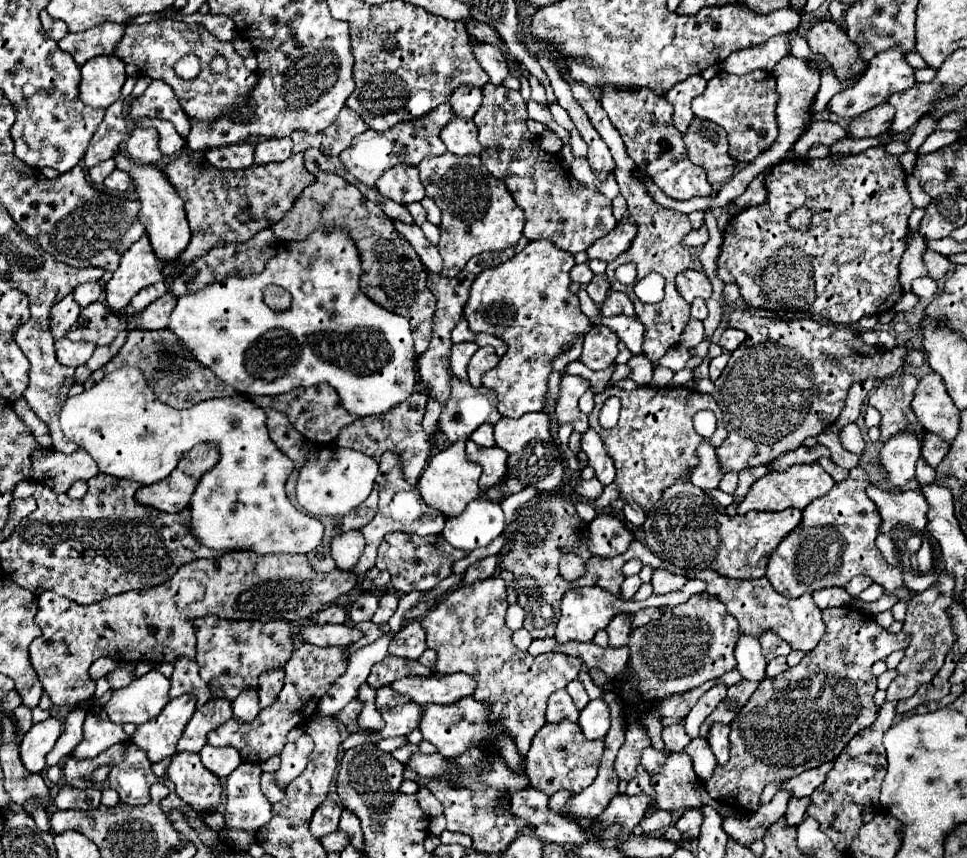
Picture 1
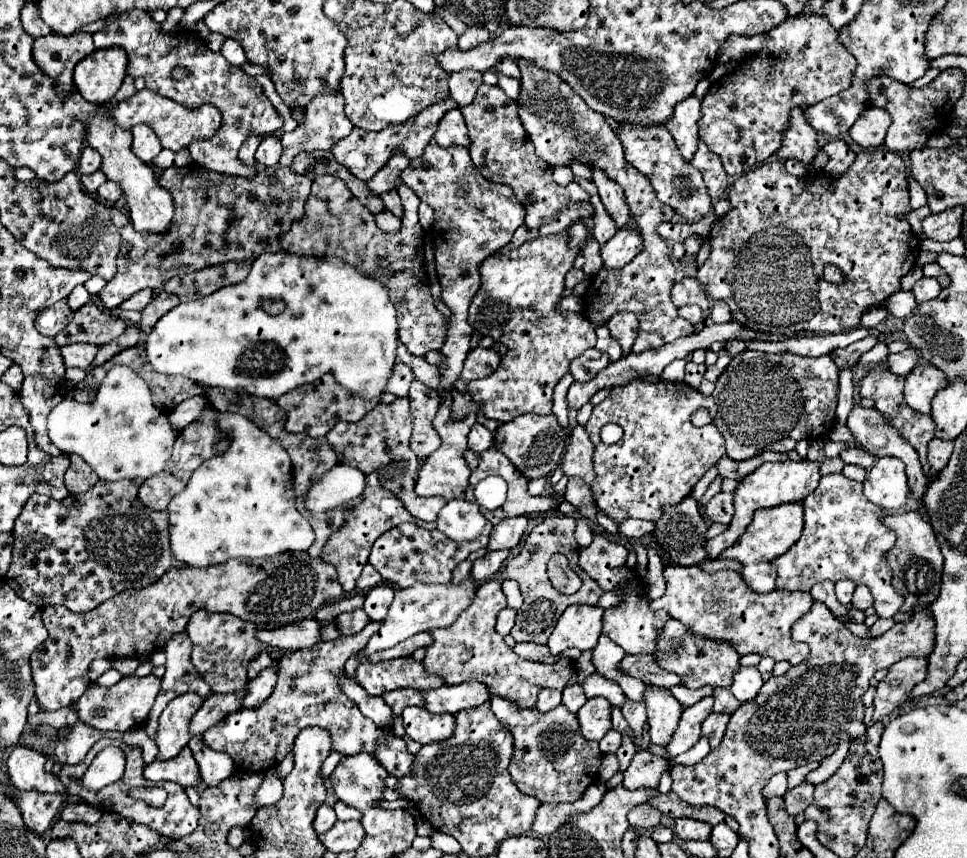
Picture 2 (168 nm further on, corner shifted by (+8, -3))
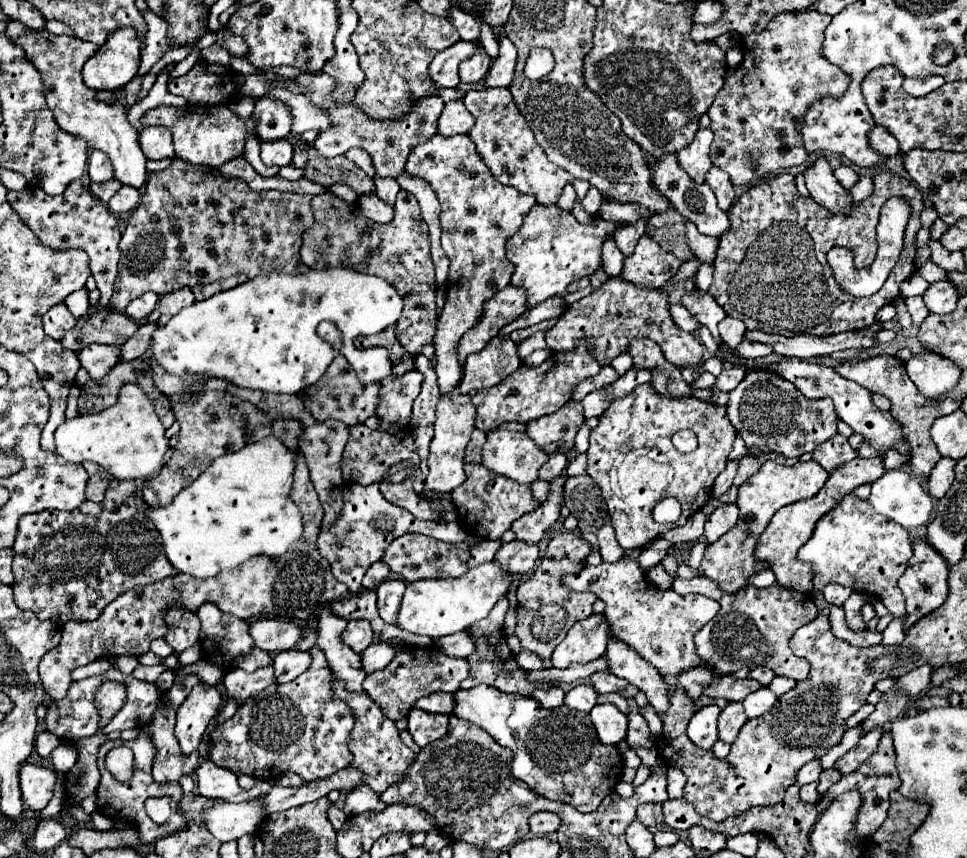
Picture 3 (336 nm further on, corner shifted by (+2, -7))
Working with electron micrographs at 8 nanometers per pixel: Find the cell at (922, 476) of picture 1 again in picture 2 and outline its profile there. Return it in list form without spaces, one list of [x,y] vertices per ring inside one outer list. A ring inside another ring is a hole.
[[[876,366],[874,370],[870,370],[862,380],[860,380],[860,396],[864,398],[872,398],[876,402],[876,410],[880,410],[884,414],[884,418],[888,418],[892,422],[892,426],[900,432],[900,436],[912,444],[912,448],[918,452],[920,456],[920,462],[922,462],[922,470],[924,474],[928,476],[930,474],[930,466],[928,466],[928,460],[926,460],[926,446],[928,442],[936,436],[936,428],[934,428],[934,422],[928,414],[920,414],[920,412],[914,412],[910,406],[906,406],[904,402],[904,376],[896,376],[892,372],[888,372],[884,366]]]

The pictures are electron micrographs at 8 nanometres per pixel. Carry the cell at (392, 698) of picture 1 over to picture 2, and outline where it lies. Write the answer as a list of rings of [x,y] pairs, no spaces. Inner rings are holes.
[[[408,688],[408,690],[392,690],[388,694],[382,694],[382,700],[396,712],[402,712],[408,706],[422,706],[424,704],[422,692],[412,690],[412,688]]]

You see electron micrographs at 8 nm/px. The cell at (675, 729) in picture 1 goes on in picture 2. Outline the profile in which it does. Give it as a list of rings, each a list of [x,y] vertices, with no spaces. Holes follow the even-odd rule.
[[[650,686],[644,692],[644,698],[648,708],[650,740],[658,746],[666,746],[666,742],[672,740],[678,728],[682,706],[666,688],[658,688],[658,686]]]

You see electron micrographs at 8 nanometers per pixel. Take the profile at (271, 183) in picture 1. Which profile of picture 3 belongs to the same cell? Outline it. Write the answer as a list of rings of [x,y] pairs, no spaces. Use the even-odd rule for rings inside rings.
[[[172,158],[172,164],[164,170],[150,172],[144,196],[138,208],[128,218],[128,226],[120,240],[122,258],[118,262],[118,278],[114,282],[114,294],[110,300],[112,310],[124,312],[124,308],[144,292],[168,294],[184,286],[210,284],[220,278],[230,278],[240,270],[248,278],[278,270],[282,274],[304,274],[306,266],[300,260],[302,234],[314,224],[310,200],[312,196],[286,194],[276,190],[254,192],[240,178],[226,178],[212,166],[194,166]]]

